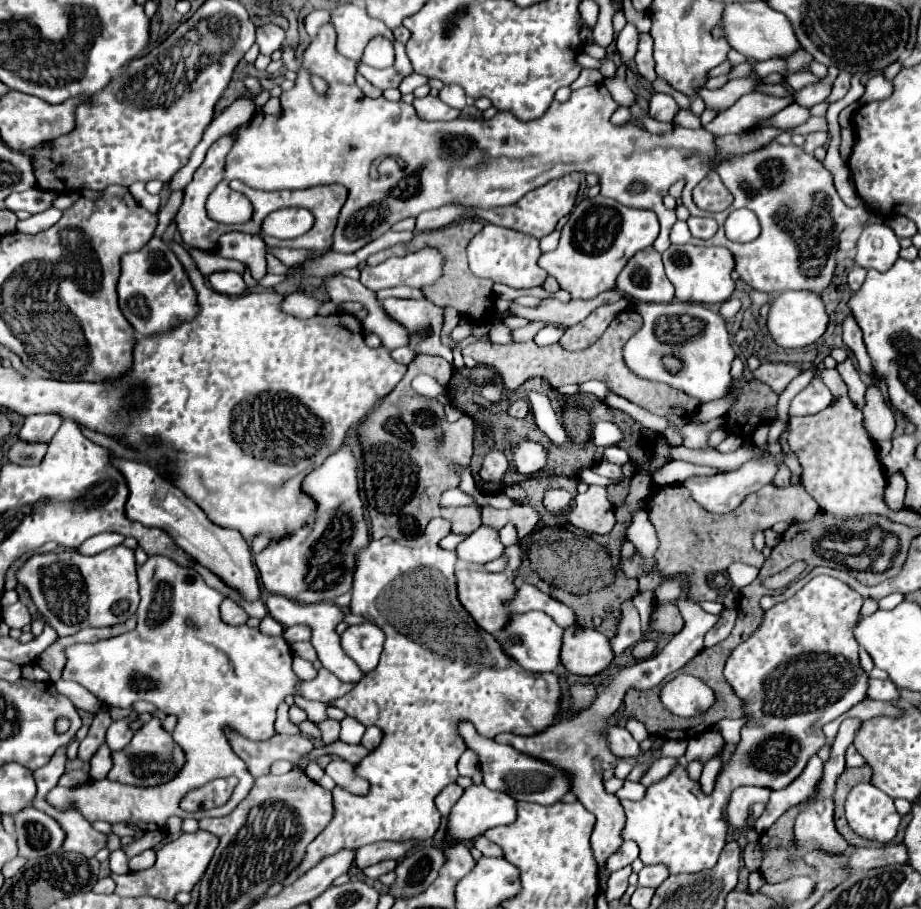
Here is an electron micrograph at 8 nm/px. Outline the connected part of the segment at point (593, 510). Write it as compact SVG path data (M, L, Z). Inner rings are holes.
M591 485L585 493L577 493L565 519L587 533L609 533L613 529L613 505L607 499L607 489Z

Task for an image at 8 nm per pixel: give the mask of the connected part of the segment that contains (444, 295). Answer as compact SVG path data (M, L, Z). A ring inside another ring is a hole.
M465 219L457 225L449 225L445 229L439 229L439 231L425 231L425 233L419 233L413 237L413 241L405 243L405 245L393 245L389 249L383 249L381 255L407 255L407 253L413 253L413 251L419 251L423 247L433 247L437 249L443 257L445 257L445 273L441 275L441 281L435 281L433 285L429 287L423 287L423 295L425 299L429 299L431 303L435 305L441 305L441 307L455 307L459 313L465 313L469 315L471 319L475 317L475 313L491 313L493 311L493 297L491 297L491 287L493 287L493 281L489 279L479 279L475 277L471 271L469 271L469 265L467 265L467 243L469 239L477 233L477 229L481 229L483 223L479 219Z

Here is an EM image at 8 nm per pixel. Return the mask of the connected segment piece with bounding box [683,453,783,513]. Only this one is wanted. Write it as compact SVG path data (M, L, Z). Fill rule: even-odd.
M783 453L777 459L773 455L769 455L767 459L751 459L745 465L741 465L737 471L727 473L727 475L690 477L684 481L683 485L693 493L693 499L697 503L701 503L705 511L711 511L711 513L731 513L733 509L737 509L737 505L747 495L759 491L763 485L773 481L773 477L777 473L777 461L783 461Z

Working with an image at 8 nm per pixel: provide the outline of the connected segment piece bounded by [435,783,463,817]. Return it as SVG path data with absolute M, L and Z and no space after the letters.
M457 783L447 785L447 787L435 797L435 805L437 805L439 813L441 813L443 817L447 817L449 811L451 811L451 807L457 803L457 799L459 799L461 795L463 795L463 789L461 789Z

